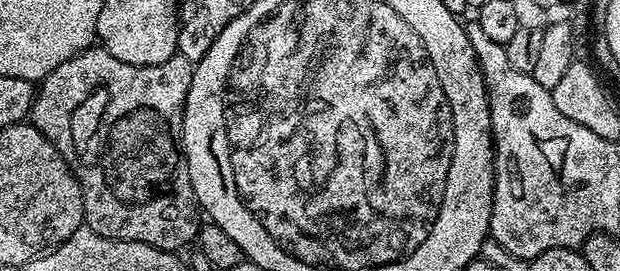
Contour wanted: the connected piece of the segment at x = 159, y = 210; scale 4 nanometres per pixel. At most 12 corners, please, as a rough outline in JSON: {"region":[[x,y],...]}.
{"region":[[95,44],[38,83],[29,121],[86,229],[182,251],[193,63]]}

